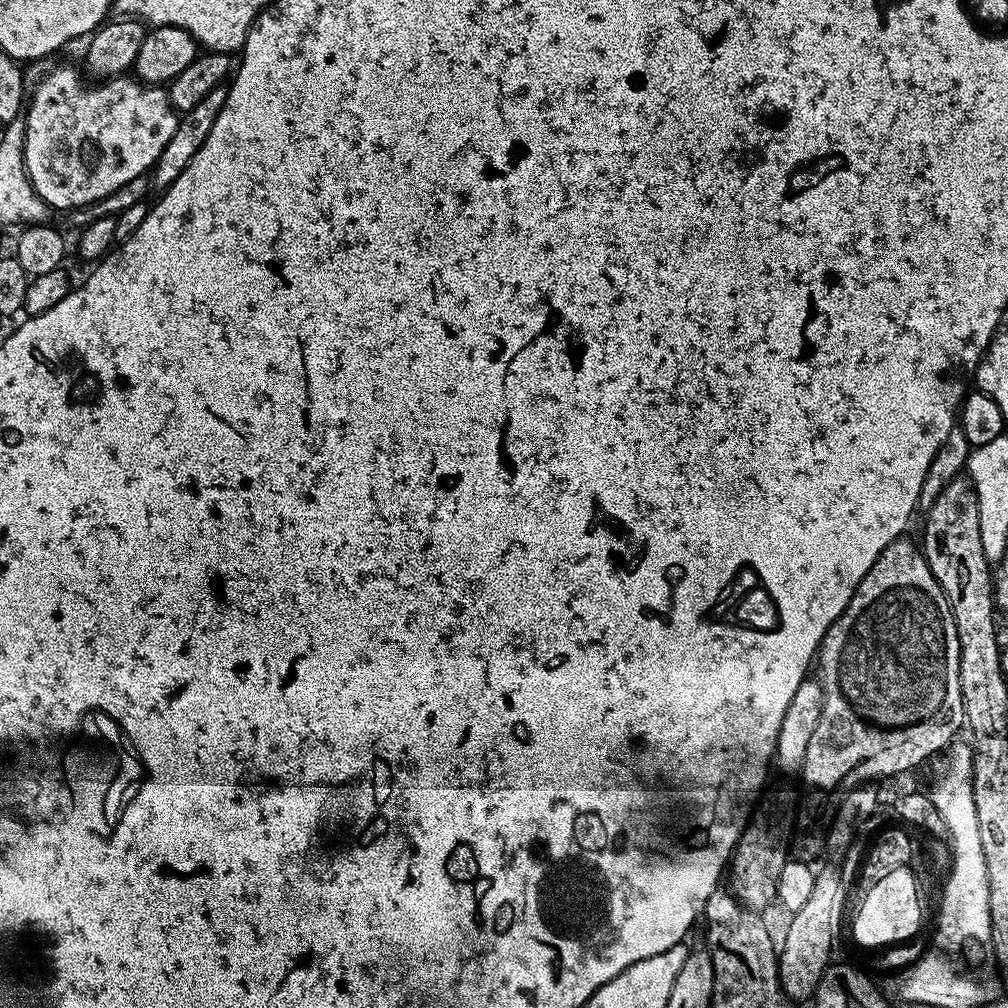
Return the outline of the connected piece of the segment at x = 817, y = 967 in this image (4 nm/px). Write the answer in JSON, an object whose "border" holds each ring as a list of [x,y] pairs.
{"border":[[[823,870],[817,871],[816,881],[814,882],[814,891],[810,893],[810,899],[805,902],[802,906],[802,910],[798,910],[797,912],[791,913],[790,919],[792,920],[788,924],[788,929],[784,932],[784,944],[782,940],[782,947],[778,952],[778,959],[780,962],[780,986],[784,990],[785,996],[788,997],[789,1000],[793,1002],[799,1002],[799,1000],[808,1000],[811,1001],[813,997],[816,995],[816,987],[818,986],[818,982],[822,978],[822,974],[827,970],[830,966],[830,961],[833,959],[832,956],[832,947],[836,944],[836,935],[840,932],[840,923],[844,920],[844,884],[840,881],[840,876],[836,872],[823,872]]]}

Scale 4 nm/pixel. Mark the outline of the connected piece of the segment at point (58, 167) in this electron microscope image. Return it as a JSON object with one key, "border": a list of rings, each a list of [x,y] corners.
{"border":[[[56,68],[33,92],[31,89],[26,104],[22,141],[25,170],[34,190],[52,210],[81,208],[106,198],[106,194],[114,194],[130,178],[145,175],[155,165],[166,142],[174,138],[178,113],[163,87],[145,84],[128,74],[92,83],[96,84],[87,88],[74,69]]]}

